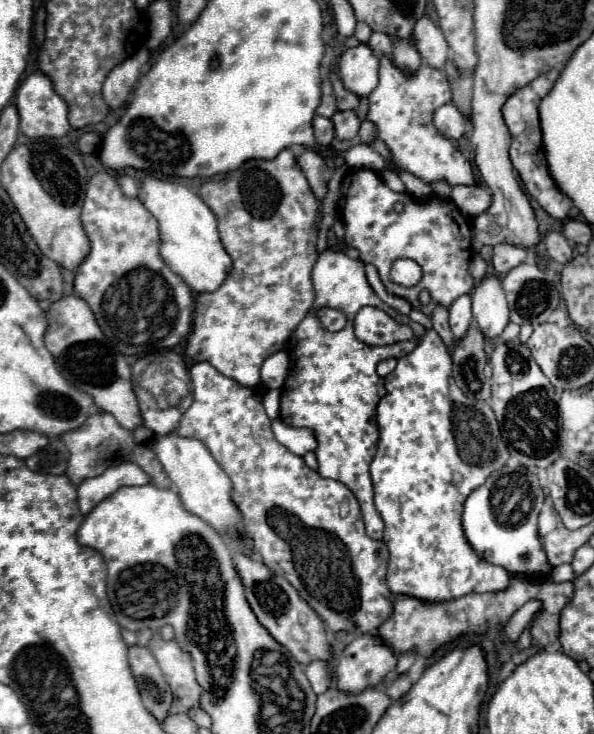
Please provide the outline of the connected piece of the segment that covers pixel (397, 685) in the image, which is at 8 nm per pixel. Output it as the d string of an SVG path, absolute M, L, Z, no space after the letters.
M401 673L401 675L391 675L389 681L385 683L385 693L391 699L399 699L403 697L407 691L411 689L411 681L409 681L409 673Z

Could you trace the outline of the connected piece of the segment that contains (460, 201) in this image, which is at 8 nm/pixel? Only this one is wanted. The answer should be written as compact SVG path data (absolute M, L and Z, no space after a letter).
M455 185L451 199L465 217L477 217L491 205L491 193L481 185Z

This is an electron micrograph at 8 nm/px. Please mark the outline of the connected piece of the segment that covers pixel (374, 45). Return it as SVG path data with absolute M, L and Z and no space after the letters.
M373 33L371 39L367 41L367 45L371 47L371 51L381 59L381 57L389 57L391 59L391 37L385 33Z

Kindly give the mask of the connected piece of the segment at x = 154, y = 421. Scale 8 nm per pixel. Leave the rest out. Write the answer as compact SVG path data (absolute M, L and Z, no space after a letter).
M190 380L188 382L189 393L181 399L177 407L171 409L145 409L143 411L143 421L145 427L153 429L153 433L157 433L159 437L175 431L179 427L179 419L181 415L190 407L193 402L193 396L190 389Z

